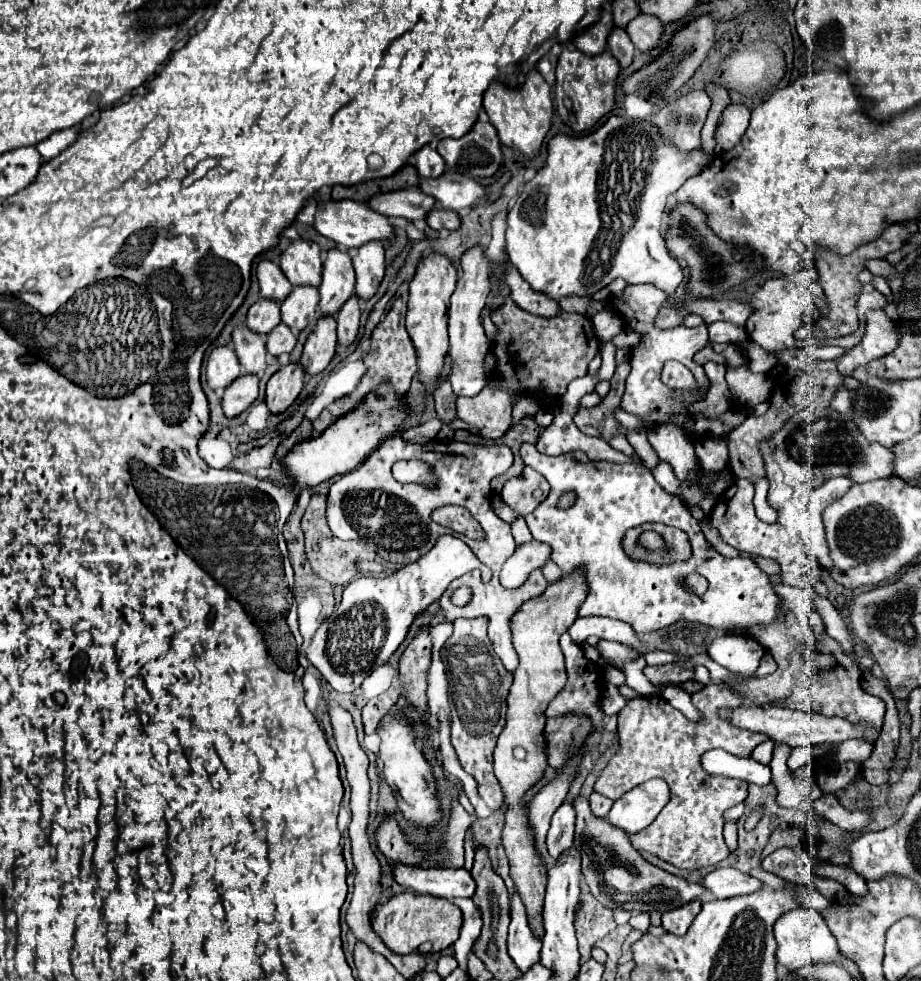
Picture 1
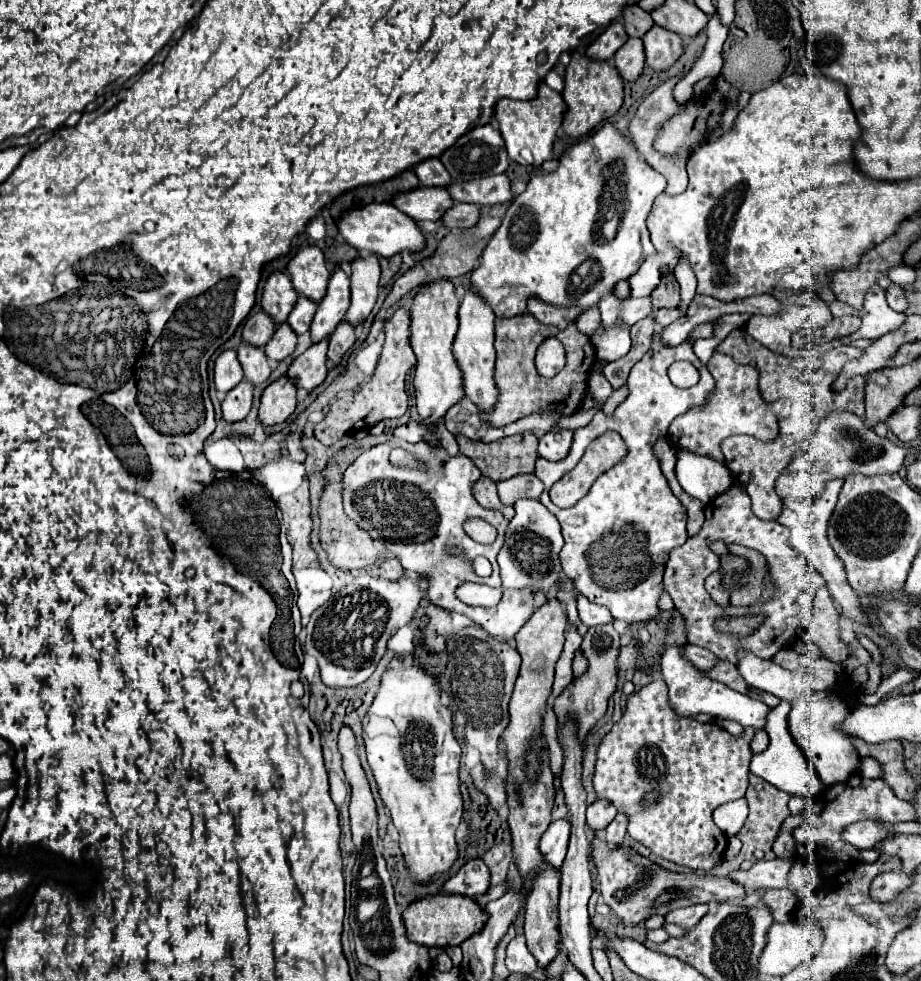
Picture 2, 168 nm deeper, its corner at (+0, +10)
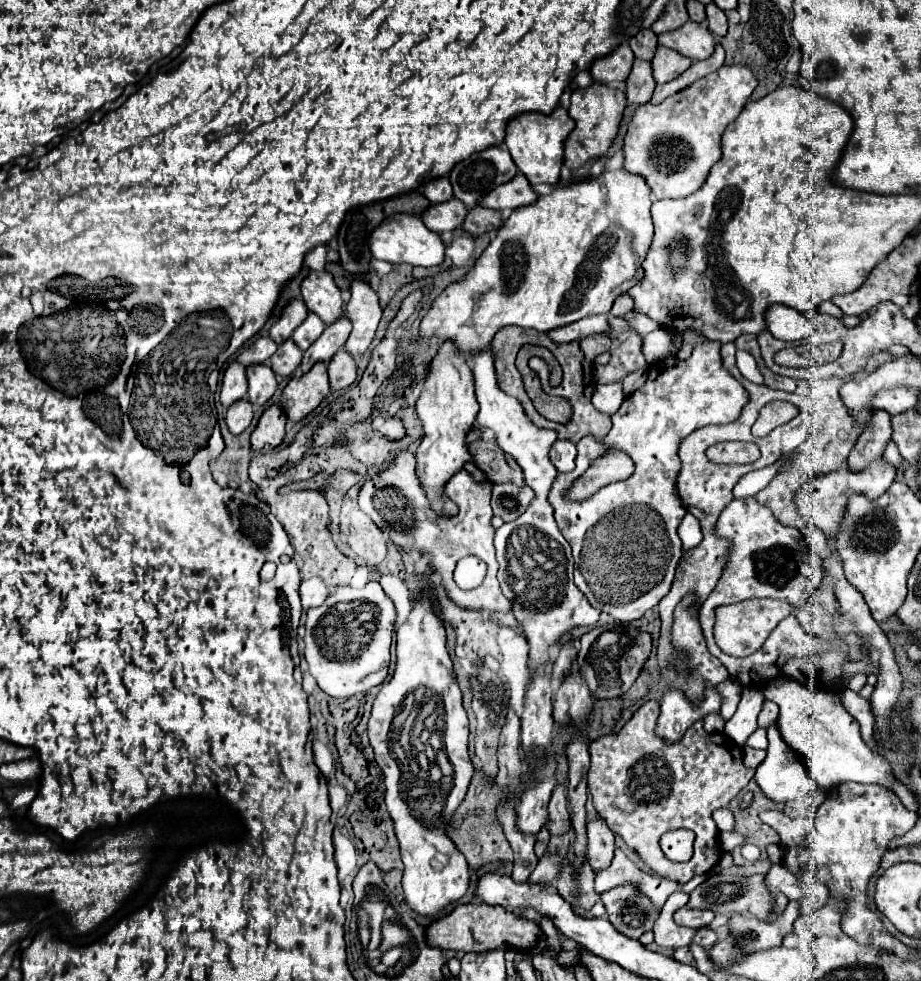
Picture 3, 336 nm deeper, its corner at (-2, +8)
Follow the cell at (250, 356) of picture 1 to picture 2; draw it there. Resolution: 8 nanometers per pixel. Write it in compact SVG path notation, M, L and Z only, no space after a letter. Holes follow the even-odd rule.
M240 342L238 360L240 360L242 368L244 368L246 380L250 380L254 386L262 384L272 372L270 366L268 366L268 358L264 354L264 348L254 348L252 344Z

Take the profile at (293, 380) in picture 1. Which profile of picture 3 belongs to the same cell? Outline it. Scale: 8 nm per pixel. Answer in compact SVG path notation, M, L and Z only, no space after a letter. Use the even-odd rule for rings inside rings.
M278 404L270 406L262 414L256 430L250 436L252 452L260 452L264 446L270 448L280 446L284 440L284 426L286 426L286 418L282 418L282 410L278 410Z

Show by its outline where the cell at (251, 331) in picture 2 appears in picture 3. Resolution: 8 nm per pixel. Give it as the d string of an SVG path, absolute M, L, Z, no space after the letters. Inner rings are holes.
M258 336L254 340L254 344L248 344L240 354L238 354L238 362L242 366L254 366L254 364L266 364L272 354L276 352L276 344L268 338L268 336Z

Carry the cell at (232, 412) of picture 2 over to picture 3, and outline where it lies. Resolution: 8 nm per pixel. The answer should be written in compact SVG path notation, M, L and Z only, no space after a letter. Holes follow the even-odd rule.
M240 400L240 402L234 402L234 406L228 408L228 414L226 414L226 424L228 424L228 430L232 434L242 434L252 422L252 406L250 402L246 400Z

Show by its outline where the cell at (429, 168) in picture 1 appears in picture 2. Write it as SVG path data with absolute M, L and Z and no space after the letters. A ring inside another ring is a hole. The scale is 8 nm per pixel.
M428 158L416 164L414 168L416 176L420 178L420 184L432 184L432 186L444 186L450 180L450 174L446 172L440 158Z

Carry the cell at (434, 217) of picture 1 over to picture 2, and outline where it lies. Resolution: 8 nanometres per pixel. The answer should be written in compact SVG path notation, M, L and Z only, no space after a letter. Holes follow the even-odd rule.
M454 204L452 208L448 208L442 216L442 224L446 228L460 228L460 230L466 230L466 228L472 228L476 222L478 222L478 216L480 216L480 206L474 206L474 204Z

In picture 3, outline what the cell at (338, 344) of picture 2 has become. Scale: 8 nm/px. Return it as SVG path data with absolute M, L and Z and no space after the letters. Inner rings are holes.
M338 350L334 362L328 364L328 378L330 378L330 390L338 392L354 384L356 380L356 362L346 354L344 350Z

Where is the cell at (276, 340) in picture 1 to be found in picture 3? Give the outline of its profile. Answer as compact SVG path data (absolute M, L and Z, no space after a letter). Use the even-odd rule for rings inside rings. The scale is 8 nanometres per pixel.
M286 340L282 346L278 346L274 358L270 358L270 368L278 376L290 376L302 362L302 352L292 340Z

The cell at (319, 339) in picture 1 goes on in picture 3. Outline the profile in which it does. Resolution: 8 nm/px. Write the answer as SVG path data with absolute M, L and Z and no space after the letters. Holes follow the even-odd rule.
M318 364L314 366L314 370L310 370L310 374L302 374L300 380L290 380L278 404L288 420L300 422L320 406L320 402L328 392L330 384L328 384L326 366Z

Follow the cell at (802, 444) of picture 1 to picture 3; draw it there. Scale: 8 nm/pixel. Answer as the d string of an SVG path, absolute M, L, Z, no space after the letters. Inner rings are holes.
M882 458L874 460L870 464L870 468L866 468L862 474L850 472L848 466L844 464L840 470L830 472L826 476L812 478L808 484L804 484L796 492L796 506L798 506L800 514L810 520L810 524L814 524L816 528L820 528L826 534L826 538L836 540L838 530L840 530L840 524L844 520L844 512L846 512L846 506L848 506L848 498L852 494L862 494L862 496L874 500L874 498L878 498L878 496L884 494L884 490L894 482L894 478L896 478L896 470L892 466L888 466L888 464L884 464Z

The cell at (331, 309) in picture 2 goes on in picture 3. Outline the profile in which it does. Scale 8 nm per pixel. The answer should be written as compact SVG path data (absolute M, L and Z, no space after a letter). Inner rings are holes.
M346 316L338 318L338 322L334 322L334 326L330 326L330 328L326 328L322 338L318 338L318 342L314 342L314 346L310 346L310 350L304 352L300 370L308 372L318 362L330 364L334 354L346 344L346 340L350 336L350 330L352 330L350 320Z

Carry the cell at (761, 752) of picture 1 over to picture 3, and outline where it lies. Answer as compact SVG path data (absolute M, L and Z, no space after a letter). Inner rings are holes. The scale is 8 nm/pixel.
M744 746L744 764L748 766L748 768L758 768L758 764L762 764L762 760L764 760L764 756L766 756L766 752L764 750L754 750L754 748L748 748L748 746Z

